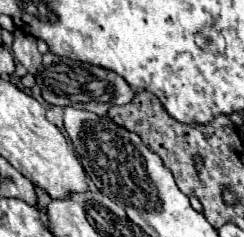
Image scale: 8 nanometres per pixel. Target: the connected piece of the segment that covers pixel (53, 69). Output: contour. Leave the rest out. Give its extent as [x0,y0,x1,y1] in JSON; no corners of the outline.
[36,52,132,116]

